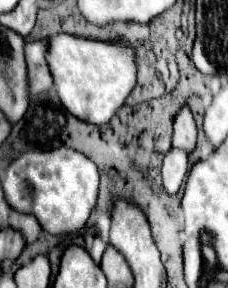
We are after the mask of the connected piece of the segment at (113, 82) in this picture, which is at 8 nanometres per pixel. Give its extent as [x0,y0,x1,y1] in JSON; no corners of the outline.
[47,32,137,124]

